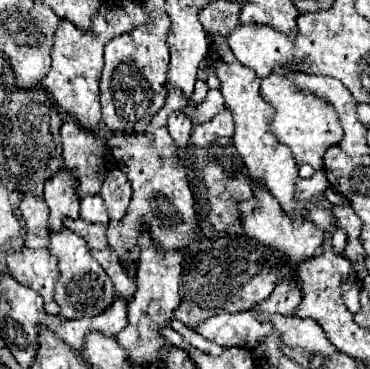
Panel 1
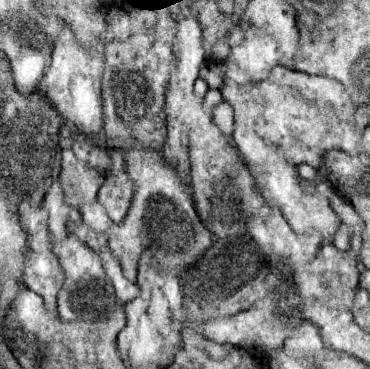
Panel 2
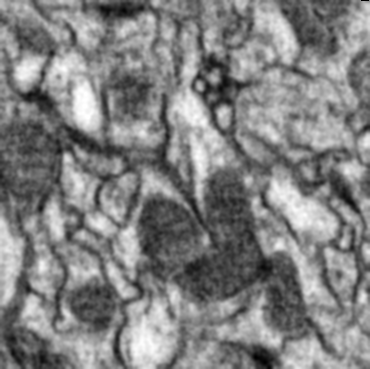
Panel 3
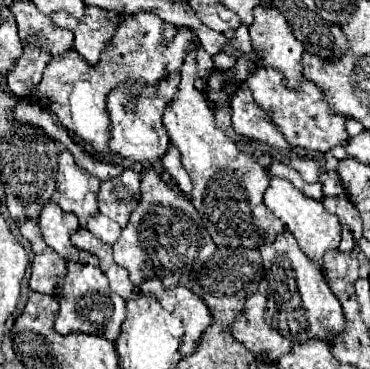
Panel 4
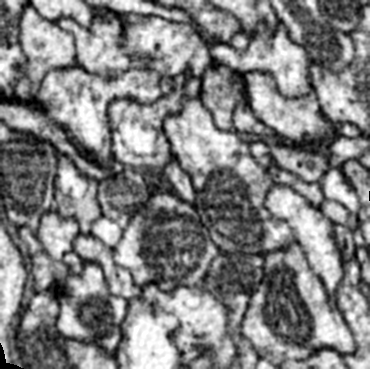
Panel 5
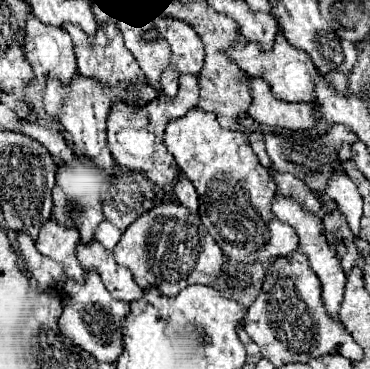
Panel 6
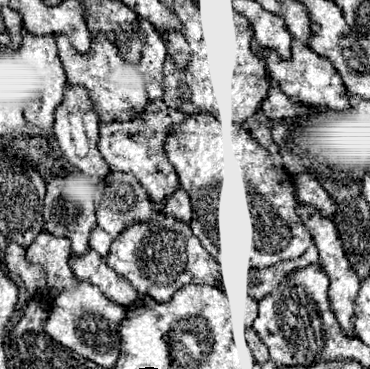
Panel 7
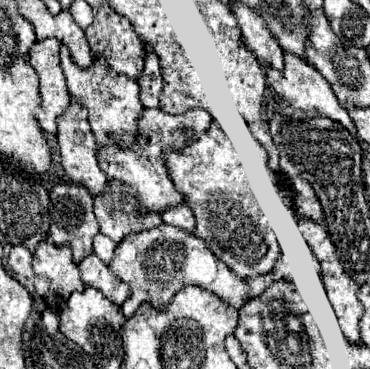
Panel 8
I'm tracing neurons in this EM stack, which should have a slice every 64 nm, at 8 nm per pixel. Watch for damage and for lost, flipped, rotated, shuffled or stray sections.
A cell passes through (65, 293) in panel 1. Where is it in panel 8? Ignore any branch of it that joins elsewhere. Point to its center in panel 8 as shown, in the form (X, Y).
(89, 319)

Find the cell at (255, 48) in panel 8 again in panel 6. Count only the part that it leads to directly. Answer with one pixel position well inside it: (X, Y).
(258, 28)

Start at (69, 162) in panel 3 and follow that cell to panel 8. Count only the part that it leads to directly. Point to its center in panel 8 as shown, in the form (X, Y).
(72, 223)

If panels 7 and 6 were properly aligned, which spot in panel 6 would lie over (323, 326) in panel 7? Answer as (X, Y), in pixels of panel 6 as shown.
(316, 327)

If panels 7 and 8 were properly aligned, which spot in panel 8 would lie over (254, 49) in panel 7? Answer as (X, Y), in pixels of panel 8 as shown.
(247, 48)

